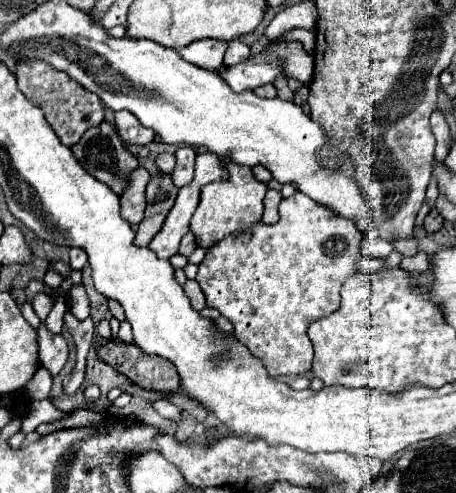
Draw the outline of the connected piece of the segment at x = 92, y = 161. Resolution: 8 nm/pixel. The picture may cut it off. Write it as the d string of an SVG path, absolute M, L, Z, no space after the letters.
M102 121L98 127L90 127L82 139L72 147L76 159L82 163L82 167L86 167L86 171L90 175L94 175L96 179L104 181L108 187L112 187L112 191L116 191L118 195L124 191L126 187L126 177L132 169L136 169L136 157L120 145L120 137L116 133L116 129L108 123Z

